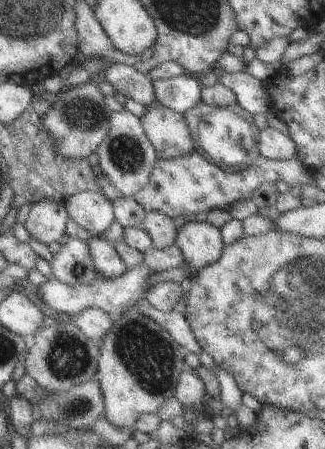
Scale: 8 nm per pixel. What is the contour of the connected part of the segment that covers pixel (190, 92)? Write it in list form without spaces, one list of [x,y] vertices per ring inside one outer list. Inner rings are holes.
[[[183,74],[168,79],[153,79],[155,99],[164,107],[184,114],[193,108],[201,96],[199,76]]]

